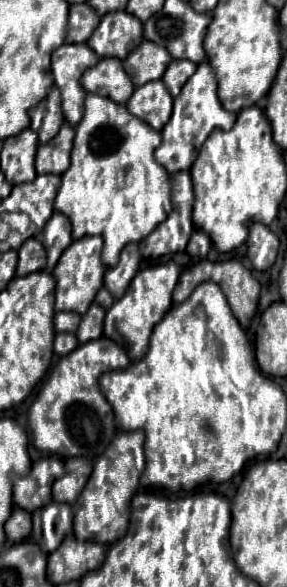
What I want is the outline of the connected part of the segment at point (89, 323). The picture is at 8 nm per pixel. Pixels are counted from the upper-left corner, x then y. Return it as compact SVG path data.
M97 304L89 306L89 310L83 314L83 320L77 330L77 338L81 344L89 340L97 340L103 336L103 320L105 320L105 310Z

